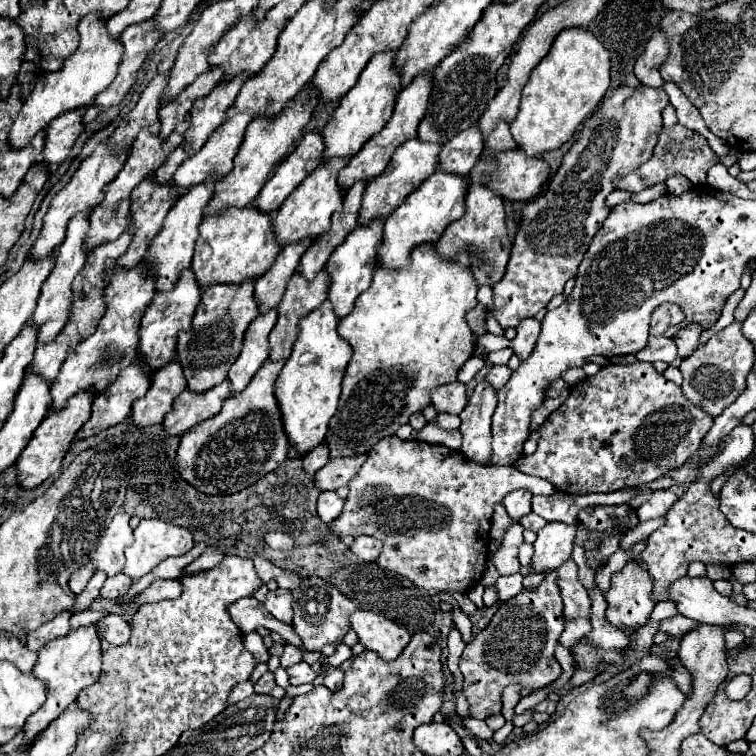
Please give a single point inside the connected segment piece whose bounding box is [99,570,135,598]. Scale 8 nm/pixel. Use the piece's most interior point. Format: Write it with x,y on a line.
114,587

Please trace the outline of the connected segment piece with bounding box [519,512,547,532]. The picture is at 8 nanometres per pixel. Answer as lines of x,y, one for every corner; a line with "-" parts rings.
527,514
527,516
523,516
523,520
519,522
523,528
527,528
527,530
533,530
533,532
537,532
537,530
541,530
545,524
547,524
547,520
543,520
541,516
537,516
537,514

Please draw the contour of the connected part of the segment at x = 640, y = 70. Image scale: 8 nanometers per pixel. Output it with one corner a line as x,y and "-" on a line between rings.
655,30
651,40
645,46
645,52
635,62
635,76
645,86
663,86
663,78
659,76
659,68
669,56
669,40
665,40
665,32

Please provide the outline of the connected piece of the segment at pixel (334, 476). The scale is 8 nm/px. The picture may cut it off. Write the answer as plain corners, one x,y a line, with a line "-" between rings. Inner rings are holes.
361,454
361,456
343,456
343,458
337,458
337,460
329,460
315,474
317,488
319,490
337,490
337,488
349,484
349,480
361,470
365,460
367,460
367,454

